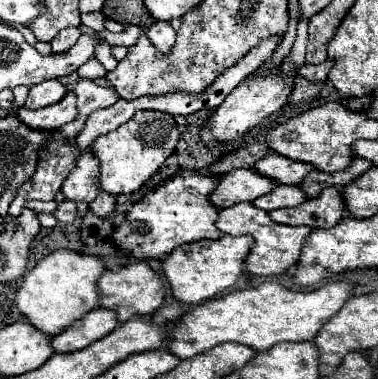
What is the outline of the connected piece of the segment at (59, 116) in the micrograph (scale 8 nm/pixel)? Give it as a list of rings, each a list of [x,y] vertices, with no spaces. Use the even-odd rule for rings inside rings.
[[[69,91],[63,101],[51,105],[51,107],[43,107],[43,109],[19,109],[17,117],[33,127],[33,129],[59,129],[59,125],[67,125],[67,121],[77,117],[77,101],[75,101],[75,93]]]

